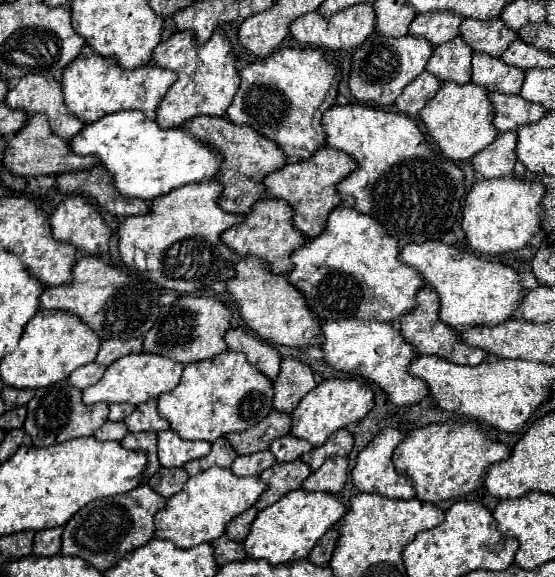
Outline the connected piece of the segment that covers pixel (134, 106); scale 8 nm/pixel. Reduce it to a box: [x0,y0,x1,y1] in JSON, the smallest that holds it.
[62,54,174,124]

